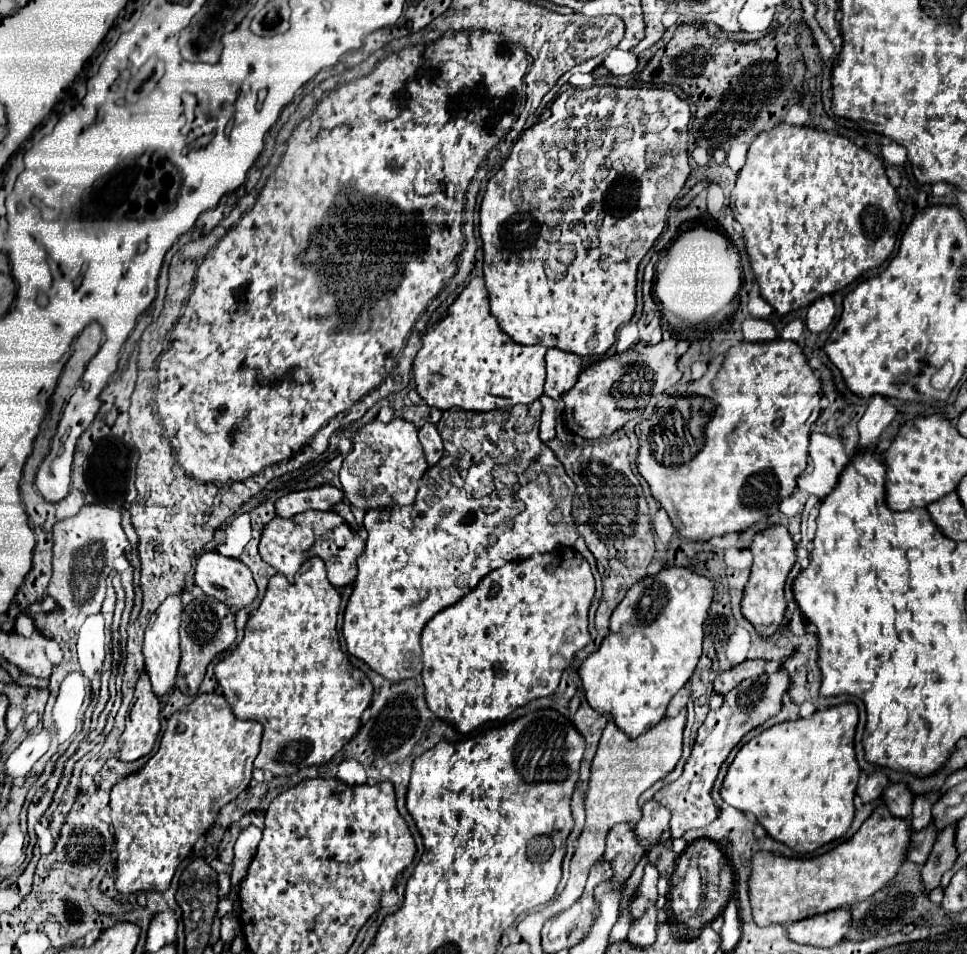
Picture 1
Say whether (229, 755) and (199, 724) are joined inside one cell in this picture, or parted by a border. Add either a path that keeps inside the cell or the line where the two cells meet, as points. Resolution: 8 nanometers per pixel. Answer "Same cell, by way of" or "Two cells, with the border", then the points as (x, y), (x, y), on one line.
Same cell, by way of (207, 744)

